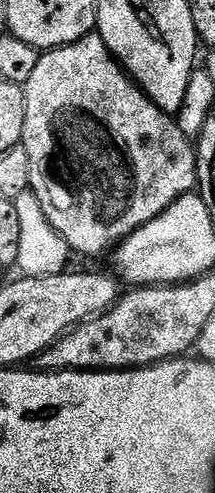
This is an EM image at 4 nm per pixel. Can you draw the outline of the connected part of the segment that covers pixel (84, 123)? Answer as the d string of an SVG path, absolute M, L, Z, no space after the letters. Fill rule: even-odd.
M96 32L85 34L80 40L67 46L59 46L57 50L47 50L39 57L36 69L32 71L32 77L26 81L24 87L24 136L21 145L28 152L30 171L32 171L30 189L34 191L36 200L40 200L40 208L44 208L44 216L48 216L52 228L56 228L56 232L64 236L64 240L75 255L87 254L90 258L98 258L106 253L109 255L111 251L122 245L122 241L128 235L156 220L156 216L160 216L171 204L191 193L198 185L198 155L195 143L186 138L184 132L180 132L177 121L171 115L165 114L138 87L137 82L123 70L122 63L111 54L102 37Z

